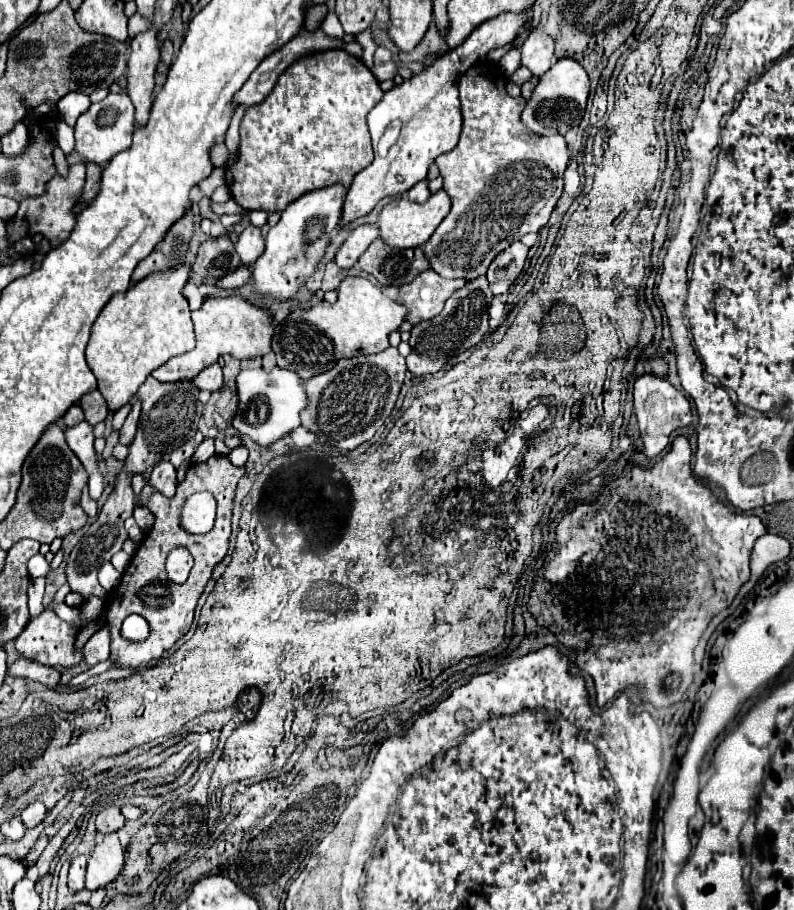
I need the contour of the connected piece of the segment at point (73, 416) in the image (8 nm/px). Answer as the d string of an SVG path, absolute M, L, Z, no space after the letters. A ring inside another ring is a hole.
M72 406L66 414L64 414L64 426L66 428L70 428L70 426L76 426L78 422L82 422L84 420L84 414L82 414L82 408L80 406Z

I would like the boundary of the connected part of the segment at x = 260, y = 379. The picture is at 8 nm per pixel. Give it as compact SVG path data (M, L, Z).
M274 366L270 372L264 368L246 368L238 374L236 386L240 402L234 428L240 434L250 436L260 446L270 446L300 426L300 414L308 404L308 396L302 378L296 372L278 366Z

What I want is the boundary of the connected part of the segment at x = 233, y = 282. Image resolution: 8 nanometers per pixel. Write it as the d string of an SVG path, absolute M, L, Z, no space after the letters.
M240 266L238 272L228 274L228 276L226 276L224 280L220 280L216 286L218 286L218 288L224 288L224 290L232 290L232 288L244 286L248 280L250 280L250 270L248 270L246 266Z

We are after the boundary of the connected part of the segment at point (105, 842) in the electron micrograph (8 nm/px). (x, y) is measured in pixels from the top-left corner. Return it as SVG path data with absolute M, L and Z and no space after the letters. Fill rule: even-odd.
M116 832L106 834L100 844L96 844L86 872L86 888L96 890L108 886L122 870L126 848L122 846Z

